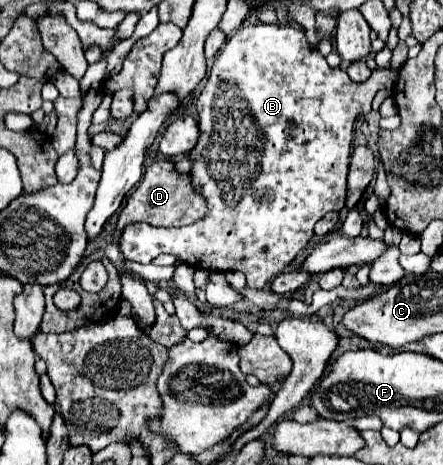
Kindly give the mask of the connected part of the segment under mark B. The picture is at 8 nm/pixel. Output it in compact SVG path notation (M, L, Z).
M257 23L257 25L247 25L239 27L231 39L225 43L225 47L219 51L215 57L211 75L207 79L205 89L201 91L197 99L197 113L199 113L199 143L197 147L189 153L193 159L193 169L191 177L195 187L199 185L199 191L207 197L209 211L207 215L187 227L177 227L177 229L157 229L147 223L133 223L129 229L123 231L121 235L121 253L125 259L137 261L137 263L151 263L161 253L175 255L177 259L189 263L195 269L205 269L205 271L241 271L247 277L247 285L251 289L263 289L273 277L277 277L293 259L295 255L307 245L307 241L313 237L313 227L315 223L325 217L329 211L339 211L345 205L345 195L347 195L347 173L349 173L349 153L351 153L351 139L353 139L353 123L361 113L371 111L371 101L379 89L391 89L397 83L397 73L391 69L377 67L373 69L371 77L367 81L355 83L349 79L347 71L343 69L331 69L327 61L307 45L305 33L297 25L267 25L267 23Z

